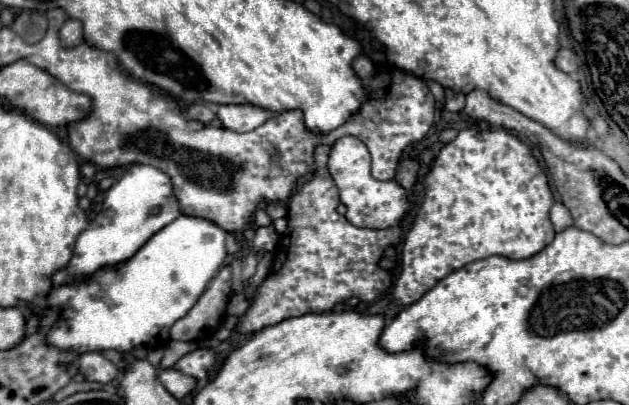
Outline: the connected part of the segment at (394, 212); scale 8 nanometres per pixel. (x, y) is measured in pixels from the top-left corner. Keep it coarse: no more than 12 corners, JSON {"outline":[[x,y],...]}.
{"outline":[[356,137],[330,151],[328,171],[356,227],[394,227],[416,205],[398,181],[370,175]]}

